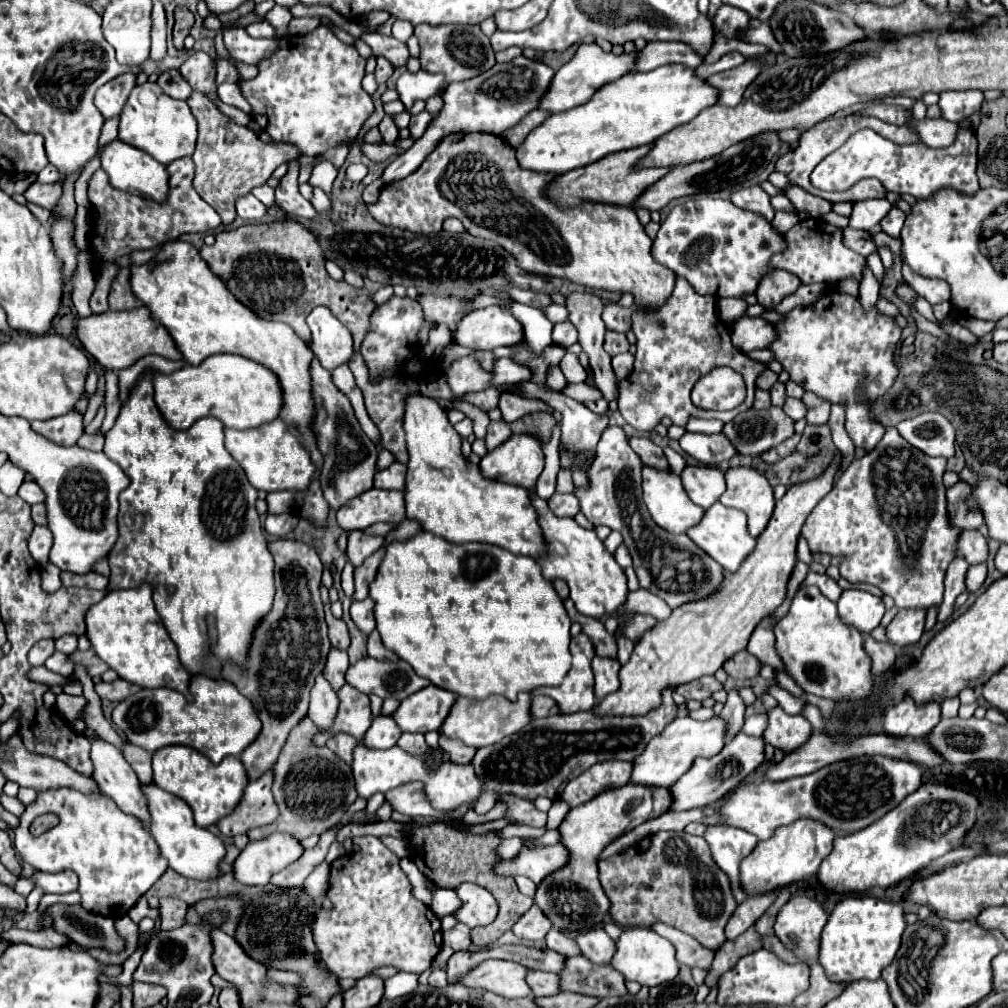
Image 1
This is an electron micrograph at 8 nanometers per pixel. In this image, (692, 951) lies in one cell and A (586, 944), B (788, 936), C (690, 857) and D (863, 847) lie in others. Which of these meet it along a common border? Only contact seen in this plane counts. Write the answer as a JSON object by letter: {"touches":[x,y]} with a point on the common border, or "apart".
{"A":"apart","B":"apart","C":{"touches":[684,933]},"D":"apart"}

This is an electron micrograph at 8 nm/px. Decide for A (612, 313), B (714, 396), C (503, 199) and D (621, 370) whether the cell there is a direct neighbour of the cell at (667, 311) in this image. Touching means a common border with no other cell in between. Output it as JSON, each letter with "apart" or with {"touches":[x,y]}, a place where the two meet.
{"A":{"touches":[631,319]},"B":{"touches":[707,373]},"C":{"touches":[664,302]},"D":{"touches":[630,370]}}

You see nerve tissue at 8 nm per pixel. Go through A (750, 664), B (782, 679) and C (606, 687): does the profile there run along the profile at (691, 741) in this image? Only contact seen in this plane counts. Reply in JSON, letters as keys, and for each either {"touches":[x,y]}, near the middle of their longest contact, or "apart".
{"A":"apart","B":"apart","C":"apart"}

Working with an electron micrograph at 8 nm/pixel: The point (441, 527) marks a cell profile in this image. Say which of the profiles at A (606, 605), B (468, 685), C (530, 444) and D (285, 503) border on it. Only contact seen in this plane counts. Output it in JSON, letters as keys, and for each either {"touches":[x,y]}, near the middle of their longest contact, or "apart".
{"A":{"touches":[538,524]},"B":{"touches":[479,542]},"C":{"touches":[500,480]},"D":"apart"}

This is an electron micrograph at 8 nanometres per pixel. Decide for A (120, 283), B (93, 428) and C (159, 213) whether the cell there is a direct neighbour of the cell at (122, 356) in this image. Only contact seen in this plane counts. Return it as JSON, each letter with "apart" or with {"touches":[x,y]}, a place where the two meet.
{"A":{"touches":[126,309]},"B":"apart","C":{"touches":[100,313]}}

